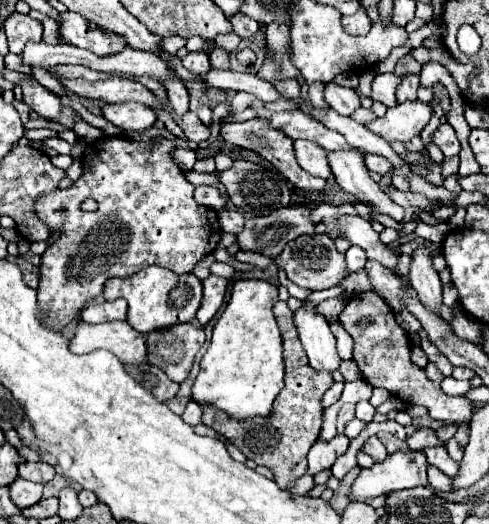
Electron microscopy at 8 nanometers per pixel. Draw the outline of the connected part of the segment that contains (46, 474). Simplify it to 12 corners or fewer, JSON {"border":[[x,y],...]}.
{"border":[[21,462],[19,476],[31,482],[49,482],[55,468],[45,462]]}

